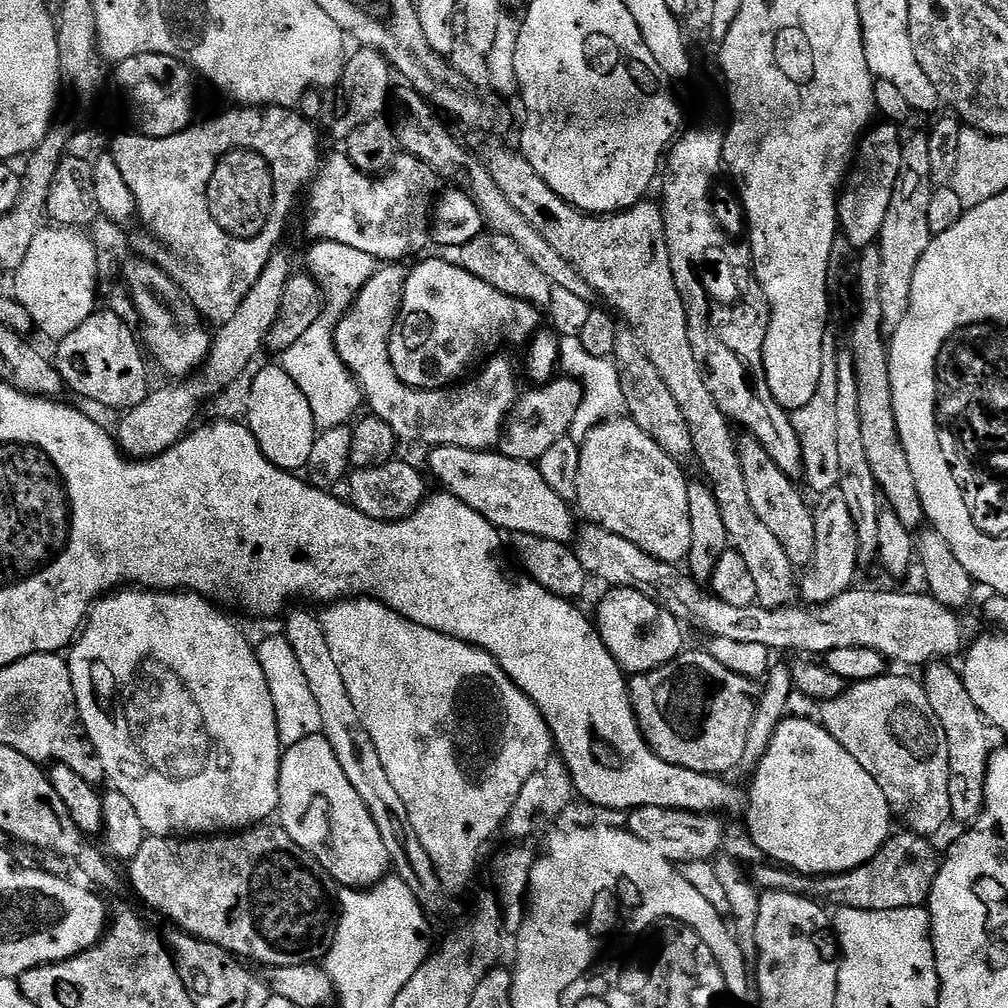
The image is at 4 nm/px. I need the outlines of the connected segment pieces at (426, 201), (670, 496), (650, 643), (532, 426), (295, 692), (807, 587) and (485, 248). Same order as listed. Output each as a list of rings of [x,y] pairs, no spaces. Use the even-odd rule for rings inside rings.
[[[337,150],[333,156],[328,156],[324,160],[324,165],[320,168],[320,173],[312,180],[312,189],[309,190],[308,196],[308,232],[317,241],[323,242],[329,240],[330,242],[342,242],[342,246],[350,246],[354,250],[362,250],[362,254],[370,254],[375,256],[380,262],[404,262],[407,261],[407,256],[411,252],[420,252],[424,247],[429,247],[430,244],[430,221],[432,219],[432,209],[434,201],[441,191],[442,181],[434,170],[430,170],[430,166],[426,166],[426,162],[422,162],[418,158],[409,156],[407,154],[397,155],[395,164],[388,169],[387,172],[377,175],[373,178],[369,173],[358,170],[350,162],[350,158],[343,151]]]
[[[620,414],[615,418],[603,420],[600,424],[595,424],[590,431],[583,433],[582,443],[580,444],[580,461],[578,462],[578,490],[576,491],[575,503],[580,504],[579,515],[585,521],[592,524],[602,526],[606,530],[610,530],[610,534],[622,534],[622,538],[626,538],[626,542],[634,542],[634,546],[638,546],[642,550],[646,550],[646,554],[650,554],[654,558],[658,558],[662,562],[670,562],[671,564],[680,564],[687,561],[690,554],[690,505],[686,499],[686,490],[688,489],[689,477],[684,477],[684,472],[677,461],[670,458],[670,454],[666,454],[666,450],[662,450],[662,446],[658,446],[658,442],[654,442],[654,438],[650,438],[650,434],[646,430],[642,430],[642,426],[638,426],[627,415]]]
[[[612,588],[600,600],[594,623],[606,650],[628,674],[649,672],[663,664],[669,664],[685,647],[680,633],[681,621],[676,620],[662,606],[658,606],[646,594],[629,588]]]
[[[553,378],[546,384],[533,387],[533,392],[521,391],[516,403],[508,411],[504,419],[504,430],[500,433],[498,451],[506,458],[514,458],[518,462],[536,464],[563,436],[573,431],[578,418],[578,406],[582,406],[584,387],[580,381],[571,378]]]
[[[282,634],[268,636],[261,644],[255,645],[256,657],[262,666],[262,674],[266,674],[266,682],[270,686],[270,698],[274,698],[274,714],[278,722],[280,743],[284,748],[302,742],[302,738],[319,736],[323,730],[321,711],[317,701],[306,682],[306,674],[302,674],[302,666],[298,663],[290,642]]]
[[[839,486],[819,493],[817,504],[814,504],[814,558],[803,569],[798,580],[798,592],[805,596],[809,605],[825,604],[838,594],[847,592],[857,583],[856,568],[860,564],[858,558],[858,530],[854,530],[854,517],[850,514],[846,497]]]
[[[488,230],[475,236],[459,248],[454,260],[460,267],[474,274],[474,278],[482,278],[482,282],[494,286],[494,290],[502,290],[502,294],[527,300],[537,306],[548,306],[551,302],[552,283],[546,274],[542,274],[542,270],[538,270],[538,266],[534,266],[534,262],[530,262],[530,258],[526,258],[526,254],[522,254],[522,250],[518,250],[518,246],[514,246],[514,242],[502,234]]]

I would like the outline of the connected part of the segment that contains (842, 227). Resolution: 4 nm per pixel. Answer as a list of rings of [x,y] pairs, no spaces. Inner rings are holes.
[[[891,122],[878,124],[869,127],[859,141],[838,196],[838,228],[856,250],[873,247],[879,241],[886,210],[890,210],[890,198],[894,198],[894,182],[898,182],[898,170],[902,170],[904,144],[899,141],[897,125]]]

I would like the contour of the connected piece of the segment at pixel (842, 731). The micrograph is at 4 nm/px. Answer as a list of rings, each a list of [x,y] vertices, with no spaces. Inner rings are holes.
[[[885,674],[873,680],[861,680],[845,687],[843,694],[819,705],[819,723],[843,746],[882,786],[892,815],[911,831],[929,838],[952,820],[950,804],[950,750],[946,746],[946,730],[938,722],[938,714],[926,698],[926,690],[919,679]]]

